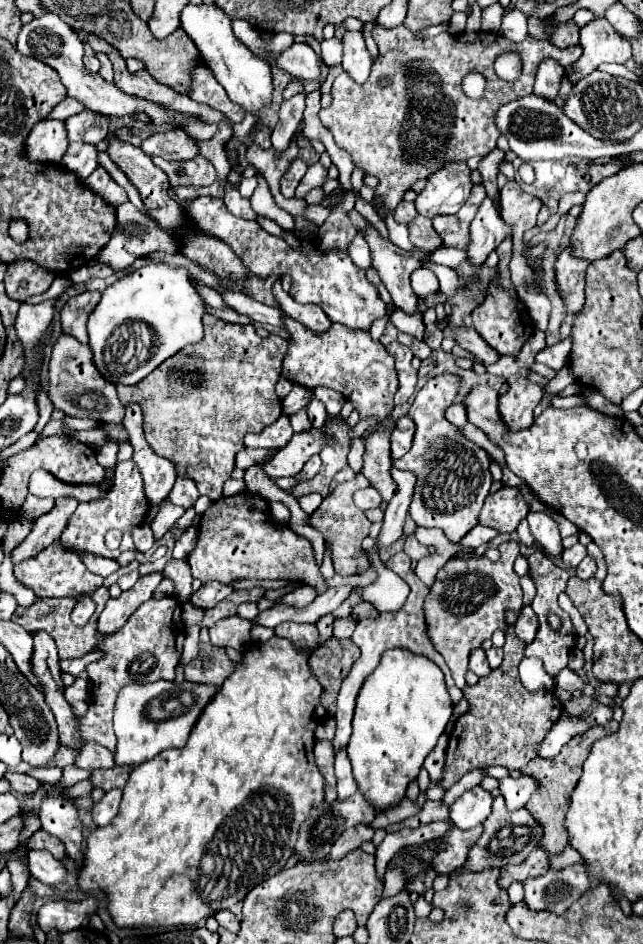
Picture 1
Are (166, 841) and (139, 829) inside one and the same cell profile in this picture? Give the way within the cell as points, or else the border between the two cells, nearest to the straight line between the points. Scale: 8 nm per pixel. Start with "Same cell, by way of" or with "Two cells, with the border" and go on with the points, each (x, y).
Same cell, by way of (142, 847)

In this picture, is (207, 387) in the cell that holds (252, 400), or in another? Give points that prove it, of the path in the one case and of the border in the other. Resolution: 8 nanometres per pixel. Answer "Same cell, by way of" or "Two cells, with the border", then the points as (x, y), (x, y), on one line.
Same cell, by way of (228, 407)

